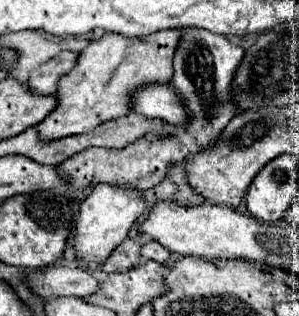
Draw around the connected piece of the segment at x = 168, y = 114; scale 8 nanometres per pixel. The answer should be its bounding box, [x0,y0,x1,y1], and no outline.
[134,87,184,127]

